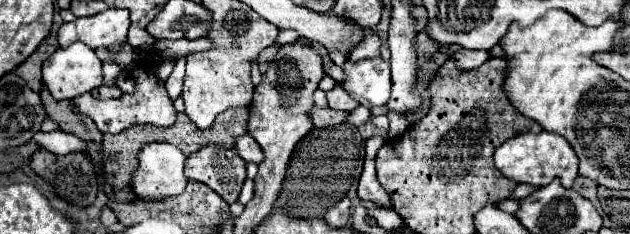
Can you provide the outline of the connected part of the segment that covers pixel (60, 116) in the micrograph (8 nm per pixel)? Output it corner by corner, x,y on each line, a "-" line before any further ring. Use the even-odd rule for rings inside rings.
42,85
42,91
40,91
40,97
42,97
42,103
48,111
48,117
52,121
56,121
62,131
72,133
72,135
76,135
84,141
96,141
96,143
102,141
102,133
98,131
96,123
92,123
92,119
88,119
86,115
76,111
74,101
70,101
70,99
64,99
64,101
52,99
50,91
44,89
44,85

